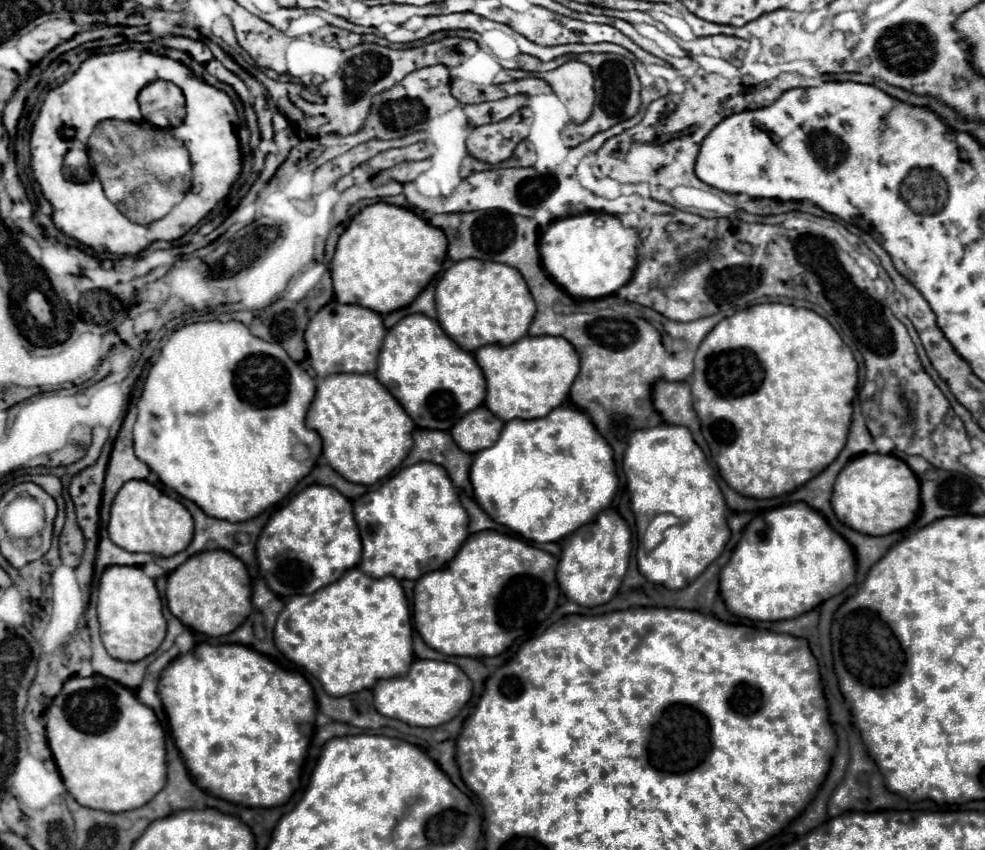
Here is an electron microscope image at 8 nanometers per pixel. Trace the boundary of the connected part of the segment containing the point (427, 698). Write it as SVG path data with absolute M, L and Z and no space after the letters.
M415 660L407 676L379 680L379 684L375 684L373 704L383 716L397 718L401 722L407 722L409 726L433 728L449 722L461 712L465 702L471 698L471 688L471 680L455 664L437 660Z

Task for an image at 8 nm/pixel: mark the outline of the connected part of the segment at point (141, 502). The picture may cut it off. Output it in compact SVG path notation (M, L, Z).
M129 480L117 492L111 504L107 526L109 538L127 552L145 552L153 556L173 556L183 552L193 538L193 518L175 498L163 494L145 480Z

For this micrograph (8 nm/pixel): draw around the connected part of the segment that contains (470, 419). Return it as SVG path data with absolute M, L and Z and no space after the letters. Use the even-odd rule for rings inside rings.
M479 406L451 428L451 436L463 452L475 454L483 448L491 448L499 438L501 428L503 420L493 416L485 406Z

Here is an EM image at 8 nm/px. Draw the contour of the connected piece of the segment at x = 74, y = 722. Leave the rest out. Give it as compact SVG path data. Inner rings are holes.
M73 676L63 684L63 690L53 698L53 704L47 708L45 712L47 718L47 740L49 740L49 748L53 752L55 764L59 768L59 774L67 786L67 792L81 804L93 810L103 810L103 812L127 812L127 810L135 810L145 806L157 792L161 792L161 788L165 786L165 774L167 774L167 764L165 764L165 734L163 728L155 716L155 712L151 712L151 708L147 708L145 704L139 704L139 700L135 698L133 690L121 686L115 680L109 680L105 676L89 676L89 678L79 678Z

